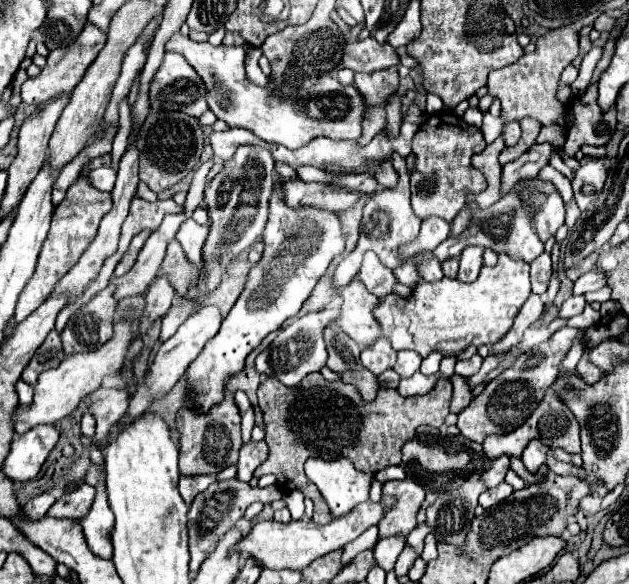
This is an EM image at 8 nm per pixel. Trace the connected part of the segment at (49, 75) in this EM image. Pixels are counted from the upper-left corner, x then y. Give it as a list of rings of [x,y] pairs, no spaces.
[[[85,25],[85,29],[81,31],[81,35],[75,39],[75,43],[71,47],[61,47],[49,53],[47,57],[47,65],[41,69],[41,73],[36,77],[29,77],[23,87],[21,87],[21,97],[25,103],[33,103],[33,105],[41,105],[61,93],[71,93],[73,87],[81,81],[81,77],[85,75],[87,67],[95,61],[97,53],[103,49],[107,41],[107,35],[101,33],[97,27],[93,25]]]

